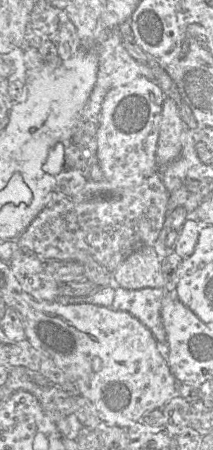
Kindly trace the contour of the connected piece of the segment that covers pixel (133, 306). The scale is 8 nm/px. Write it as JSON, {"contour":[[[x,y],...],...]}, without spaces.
{"contour":[[[115,284],[108,285],[115,288],[115,295],[110,306],[114,310],[127,311],[134,317],[136,317],[140,322],[142,322],[153,334],[159,352],[162,354],[164,359],[168,363],[169,356],[169,347],[167,342],[167,336],[164,330],[161,310],[163,305],[163,299],[166,294],[166,291],[163,288],[152,288],[152,287],[143,287],[140,289],[126,289]]]}

